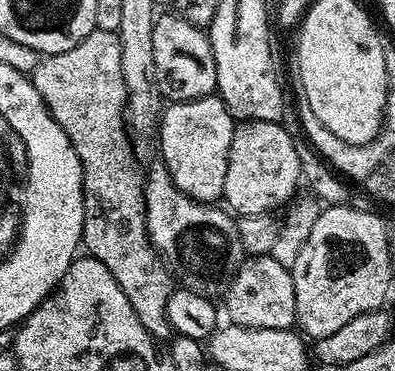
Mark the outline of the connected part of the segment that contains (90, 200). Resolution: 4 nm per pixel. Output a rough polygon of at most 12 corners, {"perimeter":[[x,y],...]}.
{"perimeter":[[94,30],[31,71],[82,161],[83,250],[142,329],[174,335],[126,126],[122,45]]}

